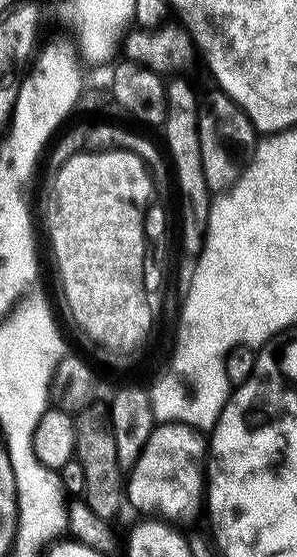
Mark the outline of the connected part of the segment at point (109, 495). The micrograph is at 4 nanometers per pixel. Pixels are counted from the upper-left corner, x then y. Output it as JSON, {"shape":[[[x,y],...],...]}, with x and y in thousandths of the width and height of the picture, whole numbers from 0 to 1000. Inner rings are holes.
{"shape":[[[310,718],[256,741],[249,758],[253,811],[256,822],[276,829],[286,851],[290,874],[279,885],[293,908],[347,934],[377,934],[374,928],[397,917],[407,903],[414,905],[404,885],[414,851],[397,842],[391,777],[380,774],[370,729],[350,718]],[[320,734],[333,734],[333,741],[320,741]]]}

